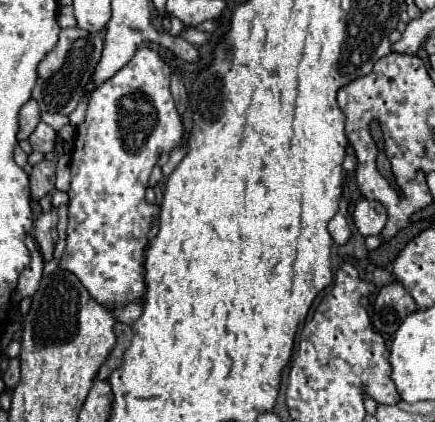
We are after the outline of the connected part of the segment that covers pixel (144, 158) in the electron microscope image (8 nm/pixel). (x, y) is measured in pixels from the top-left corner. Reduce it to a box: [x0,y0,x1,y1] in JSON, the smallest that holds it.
[61,48,183,308]

